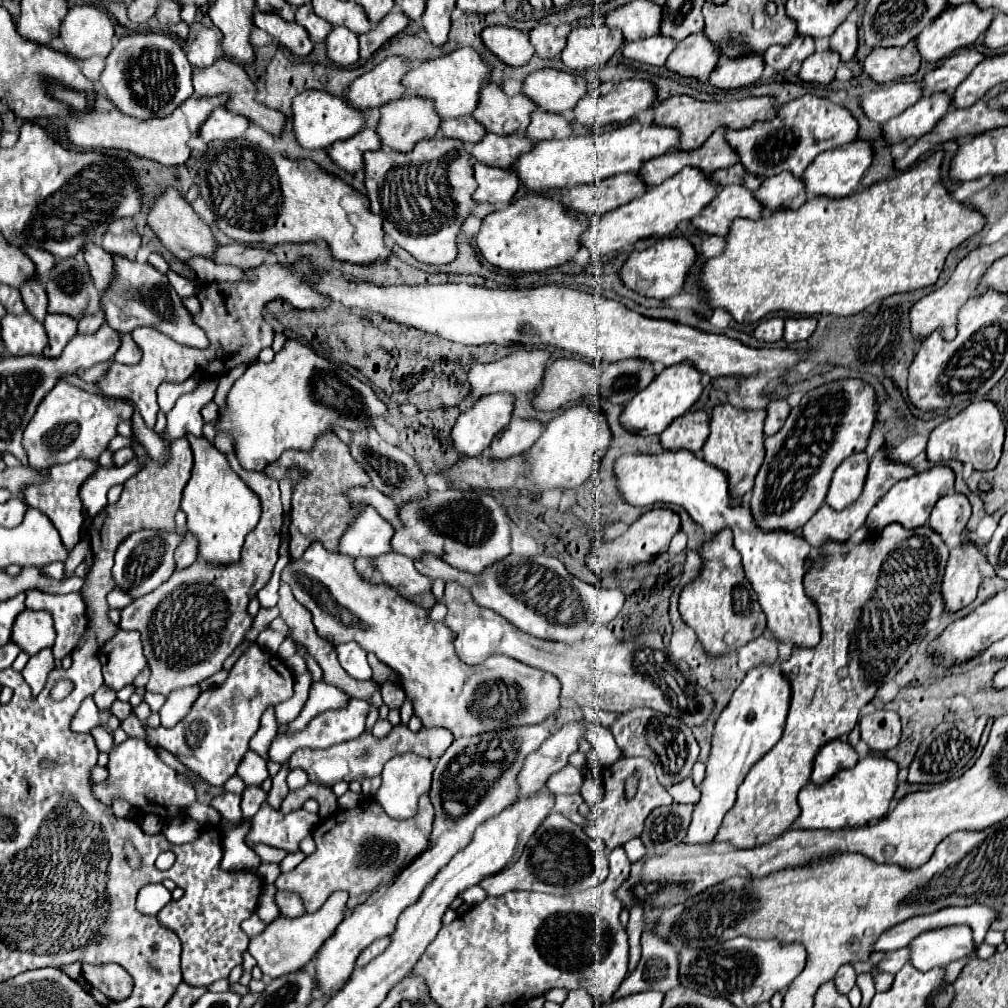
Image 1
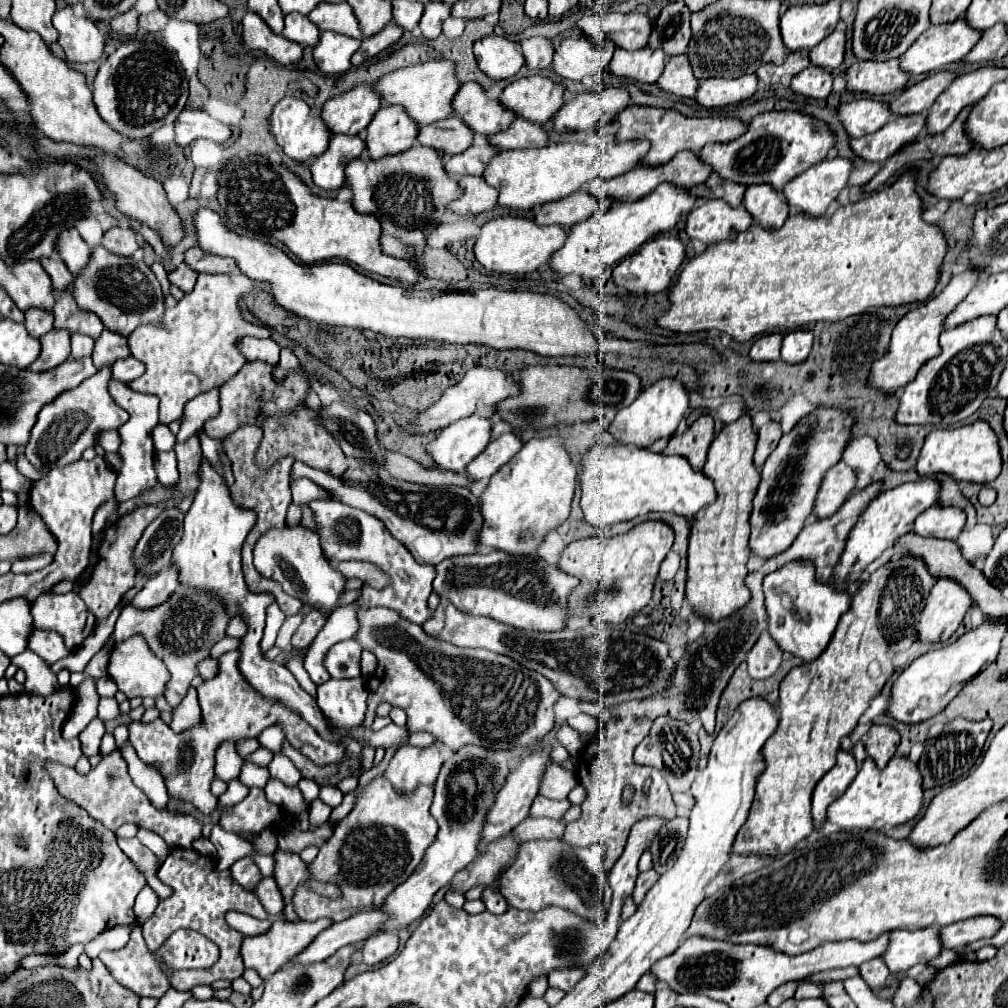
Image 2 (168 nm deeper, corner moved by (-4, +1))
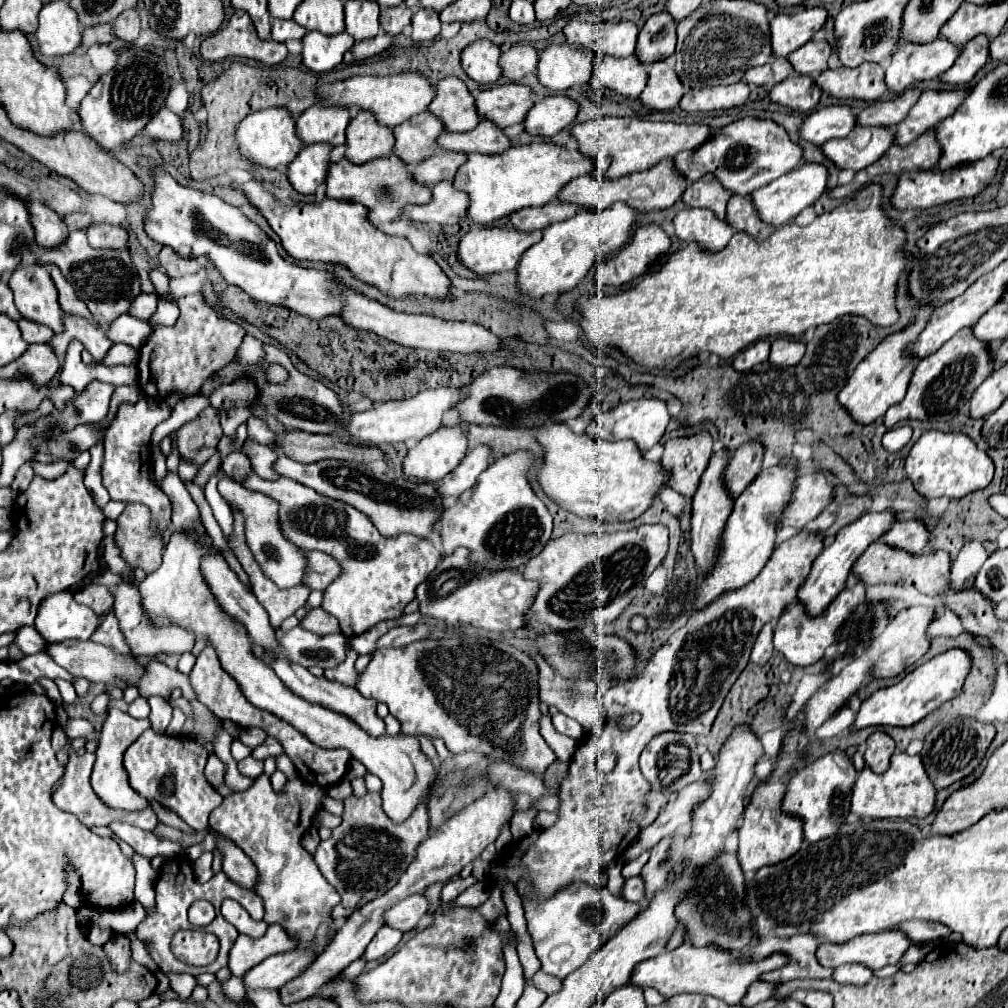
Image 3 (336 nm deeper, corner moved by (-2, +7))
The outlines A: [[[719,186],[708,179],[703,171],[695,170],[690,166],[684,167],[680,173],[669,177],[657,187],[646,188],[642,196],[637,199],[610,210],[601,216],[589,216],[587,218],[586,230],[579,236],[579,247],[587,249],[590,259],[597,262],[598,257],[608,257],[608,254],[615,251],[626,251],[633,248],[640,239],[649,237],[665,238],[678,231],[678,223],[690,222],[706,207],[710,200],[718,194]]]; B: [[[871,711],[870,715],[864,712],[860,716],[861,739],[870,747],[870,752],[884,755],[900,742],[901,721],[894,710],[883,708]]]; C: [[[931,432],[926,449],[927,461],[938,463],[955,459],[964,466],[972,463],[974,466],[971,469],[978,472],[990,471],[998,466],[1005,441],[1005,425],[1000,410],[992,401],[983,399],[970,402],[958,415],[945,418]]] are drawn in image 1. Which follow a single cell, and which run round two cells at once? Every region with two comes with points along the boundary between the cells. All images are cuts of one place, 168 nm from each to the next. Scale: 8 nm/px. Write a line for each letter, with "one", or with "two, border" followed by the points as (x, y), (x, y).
A: one
B: one
C: one

